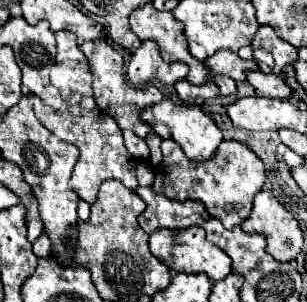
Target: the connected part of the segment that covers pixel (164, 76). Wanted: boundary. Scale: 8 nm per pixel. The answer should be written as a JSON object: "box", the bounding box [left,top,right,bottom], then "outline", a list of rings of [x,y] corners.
{"box":[126,40,188,86],"outline":[[[146,40],[132,54],[126,74],[134,86],[142,86],[152,80],[158,80],[162,84],[174,84],[176,80],[186,78],[188,66],[184,62],[172,62],[172,64],[164,62],[160,56],[158,44],[152,40]]]}

